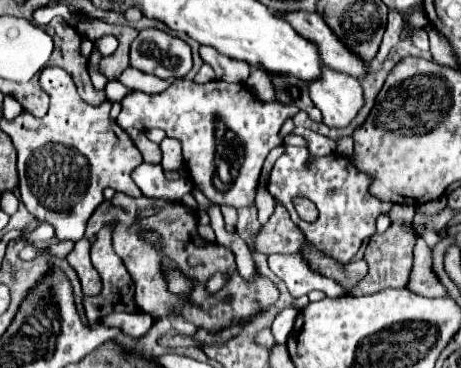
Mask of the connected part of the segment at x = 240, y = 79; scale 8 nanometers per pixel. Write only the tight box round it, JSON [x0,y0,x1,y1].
[200,47,250,83]

